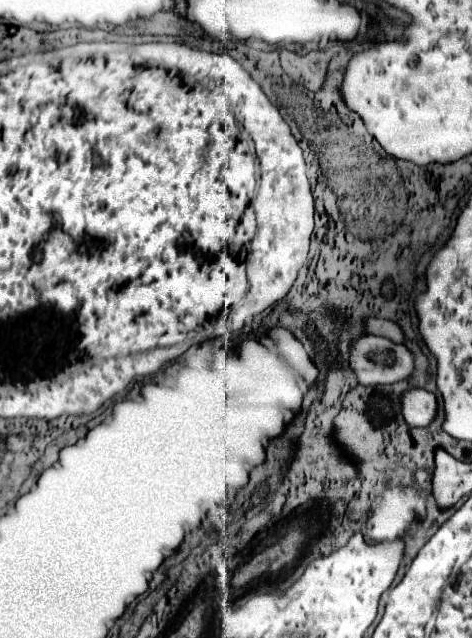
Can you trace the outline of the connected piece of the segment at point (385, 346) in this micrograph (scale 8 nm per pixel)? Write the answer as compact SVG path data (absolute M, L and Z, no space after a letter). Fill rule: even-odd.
M367 335L353 343L351 349L351 369L357 373L361 385L383 385L383 383L397 383L405 381L415 371L415 355L405 347L397 345L385 337Z

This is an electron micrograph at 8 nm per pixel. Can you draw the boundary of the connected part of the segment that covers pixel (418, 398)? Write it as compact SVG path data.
M409 389L403 397L403 417L411 427L427 427L437 415L437 397L425 389Z

